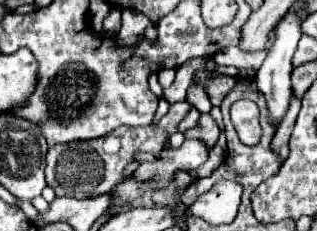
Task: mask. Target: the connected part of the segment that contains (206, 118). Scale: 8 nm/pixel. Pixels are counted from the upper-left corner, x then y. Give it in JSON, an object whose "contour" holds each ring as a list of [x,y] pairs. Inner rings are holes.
{"contour":[[[202,113],[200,119],[198,119],[198,125],[192,127],[192,129],[188,129],[184,135],[188,139],[198,137],[198,139],[206,141],[208,147],[212,147],[216,143],[216,139],[218,139],[218,133],[220,133],[220,129],[218,129],[218,123],[212,119],[212,115],[210,113]]]}

